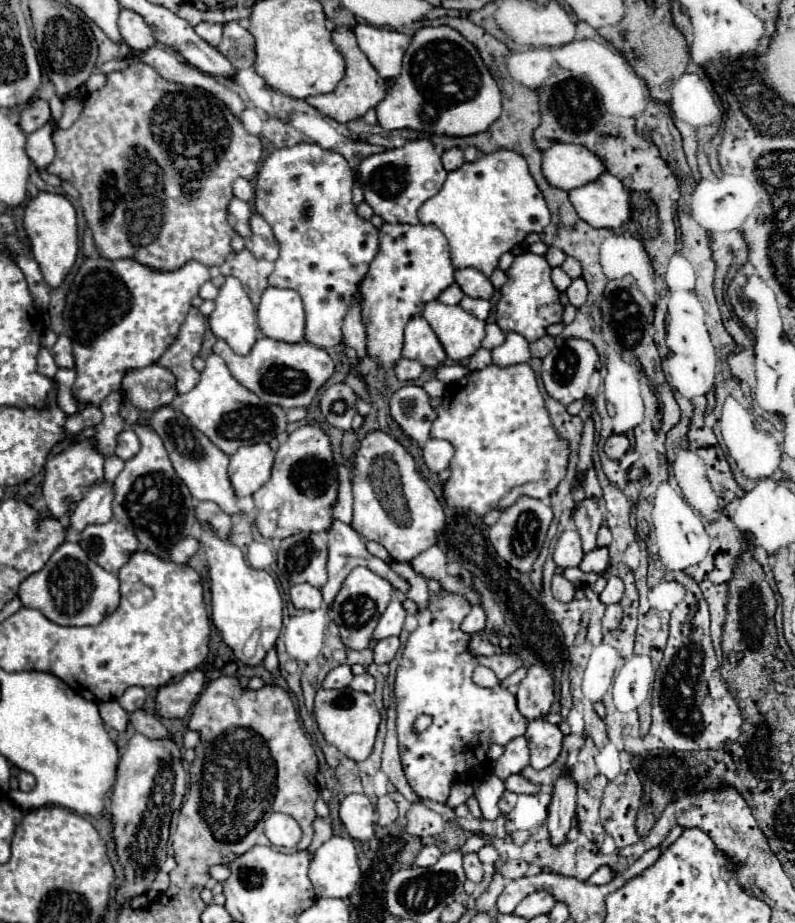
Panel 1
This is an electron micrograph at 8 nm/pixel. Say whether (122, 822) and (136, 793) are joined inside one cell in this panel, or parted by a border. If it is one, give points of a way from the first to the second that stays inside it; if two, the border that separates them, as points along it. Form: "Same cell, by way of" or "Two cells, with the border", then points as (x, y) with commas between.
Same cell, by way of (126, 808)

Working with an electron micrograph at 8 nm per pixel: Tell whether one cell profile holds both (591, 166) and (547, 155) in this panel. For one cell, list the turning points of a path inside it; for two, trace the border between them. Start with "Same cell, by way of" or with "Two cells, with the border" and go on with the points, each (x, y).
Same cell, by way of (591, 164)

